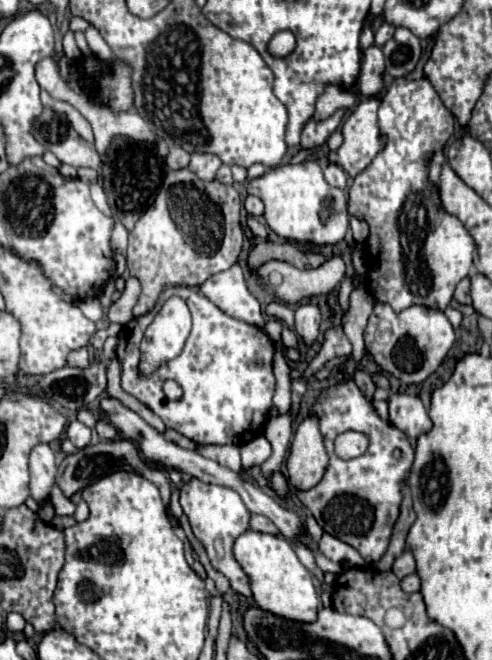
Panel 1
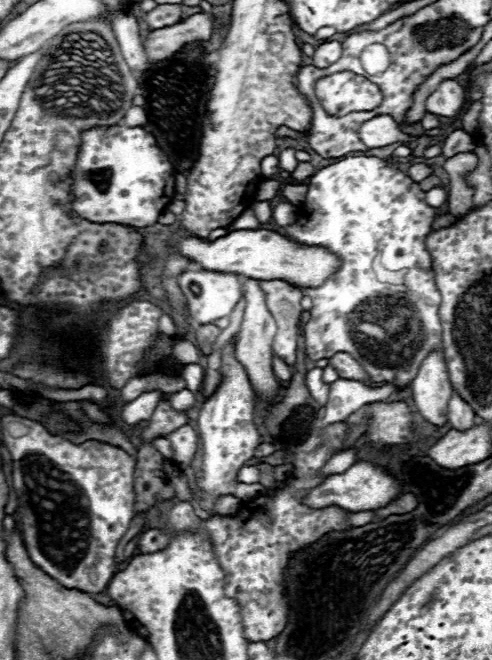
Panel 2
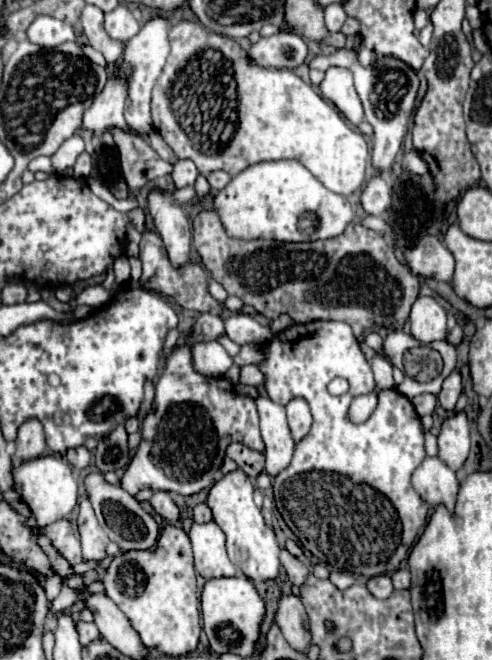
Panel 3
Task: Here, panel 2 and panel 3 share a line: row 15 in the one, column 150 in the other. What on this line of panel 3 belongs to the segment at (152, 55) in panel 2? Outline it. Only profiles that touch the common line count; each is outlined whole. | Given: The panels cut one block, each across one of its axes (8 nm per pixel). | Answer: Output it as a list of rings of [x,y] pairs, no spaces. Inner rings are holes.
[[[154,190],[148,196],[148,210],[154,218],[156,230],[164,240],[170,264],[174,268],[182,268],[190,264],[190,244],[192,244],[190,222],[184,210],[172,204],[170,192]]]

